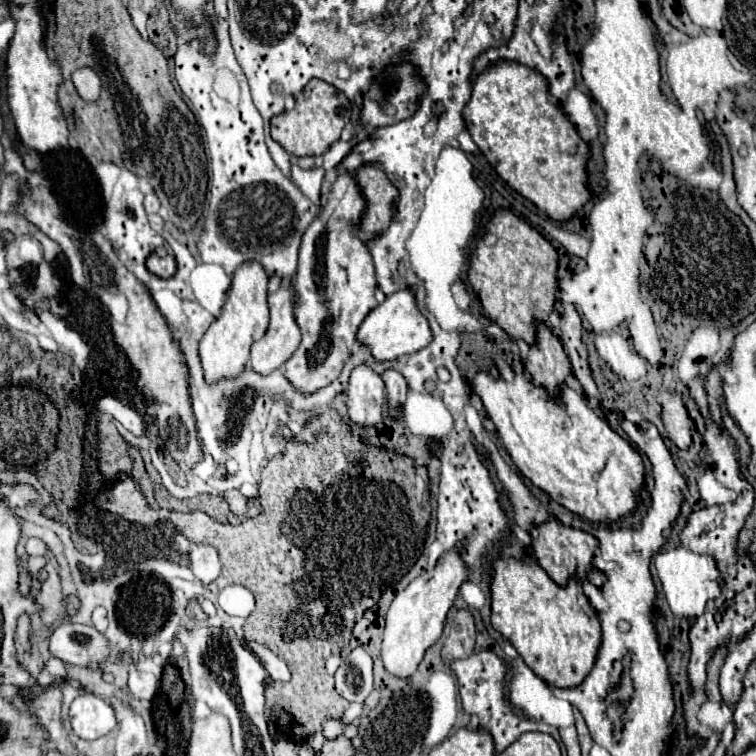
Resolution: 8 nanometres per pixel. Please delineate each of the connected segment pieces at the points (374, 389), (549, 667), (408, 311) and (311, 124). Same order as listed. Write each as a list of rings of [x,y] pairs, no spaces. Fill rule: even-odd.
[[[359,364],[353,368],[349,376],[347,388],[349,400],[349,418],[363,426],[375,426],[381,416],[381,404],[385,398],[385,382],[383,378],[371,370],[367,364]]]
[[[513,558],[497,560],[493,564],[493,572],[495,572],[493,582],[491,582],[493,628],[511,640],[511,644],[517,648],[525,664],[549,686],[557,686],[557,688],[579,686],[587,678],[587,674],[593,670],[599,648],[601,648],[601,624],[597,618],[597,612],[593,610],[587,596],[583,594],[581,584],[569,582],[569,586],[565,588],[557,586],[535,560],[531,560],[527,566]]]
[[[403,288],[403,290],[387,296],[383,304],[375,306],[367,314],[367,318],[363,320],[363,324],[357,332],[357,340],[361,344],[371,346],[371,354],[377,360],[395,360],[403,354],[411,354],[415,350],[429,346],[433,340],[433,332],[431,332],[429,320],[417,310],[413,288]]]
[[[311,80],[295,98],[295,108],[271,120],[271,136],[293,156],[321,156],[340,138],[343,128],[351,120],[351,114],[353,104],[341,90],[325,80]]]

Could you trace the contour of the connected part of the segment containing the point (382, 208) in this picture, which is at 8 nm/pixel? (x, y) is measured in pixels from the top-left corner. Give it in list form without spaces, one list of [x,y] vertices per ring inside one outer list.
[[[379,166],[361,168],[357,172],[357,178],[367,200],[367,210],[365,210],[361,228],[363,232],[379,234],[389,228],[391,220],[397,214],[399,190]]]

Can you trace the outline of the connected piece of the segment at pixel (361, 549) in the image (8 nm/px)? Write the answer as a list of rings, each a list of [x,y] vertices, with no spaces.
[[[329,408],[303,428],[301,442],[289,442],[285,454],[265,466],[259,484],[263,512],[241,524],[219,524],[203,512],[179,514],[153,510],[131,478],[119,480],[103,490],[97,496],[97,506],[145,526],[169,518],[191,542],[217,548],[221,574],[209,588],[217,592],[223,586],[241,584],[253,592],[257,606],[243,626],[243,638],[263,644],[283,658],[291,670],[291,682],[269,684],[269,688],[265,688],[267,712],[273,718],[277,716],[281,728],[293,734],[295,740],[305,740],[305,736],[321,730],[327,718],[341,718],[349,708],[349,702],[335,692],[333,684],[323,684],[325,660],[349,644],[355,622],[361,620],[363,614],[379,602],[381,594],[391,584],[399,582],[423,554],[431,520],[429,500],[431,490],[425,466],[415,466],[413,458],[387,450],[385,446],[363,442],[361,436],[351,432],[339,412]]]

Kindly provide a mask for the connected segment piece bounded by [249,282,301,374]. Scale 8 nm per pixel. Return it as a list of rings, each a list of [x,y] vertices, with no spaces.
[[[281,282],[279,288],[269,294],[269,310],[271,310],[269,328],[267,328],[265,336],[251,346],[251,358],[249,358],[249,364],[259,374],[269,374],[275,368],[283,366],[291,358],[291,354],[297,350],[297,346],[301,342],[301,330],[295,320],[295,302],[297,302],[297,294],[295,294],[291,282]]]

